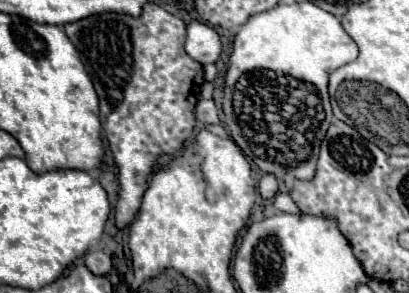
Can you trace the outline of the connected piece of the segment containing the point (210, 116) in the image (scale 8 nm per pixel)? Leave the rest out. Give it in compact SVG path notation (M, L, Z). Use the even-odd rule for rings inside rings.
M200 100L196 104L196 118L204 124L218 124L220 118L218 118L218 110L214 106L212 100Z

